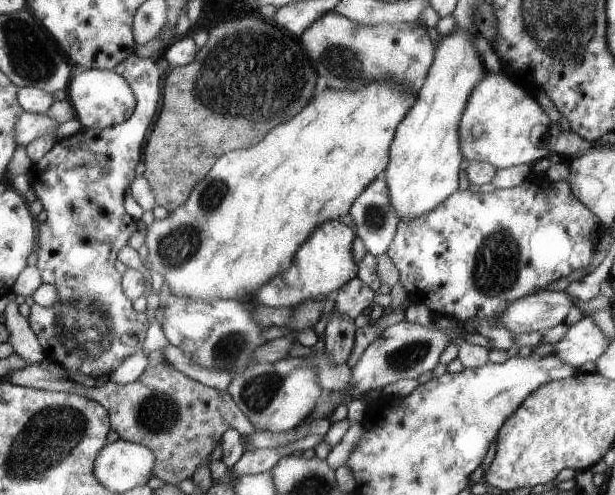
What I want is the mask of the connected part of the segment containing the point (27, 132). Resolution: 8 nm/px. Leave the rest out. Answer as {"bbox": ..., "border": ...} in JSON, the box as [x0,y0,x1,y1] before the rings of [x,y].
{"bbox":[17,112,61,146],"border":[[[25,112],[17,124],[17,139],[20,145],[28,146],[36,139],[43,137],[47,134],[52,134],[55,137],[55,143],[61,140],[57,137],[58,127],[54,119],[49,117],[49,114],[40,114],[35,112]]]}

